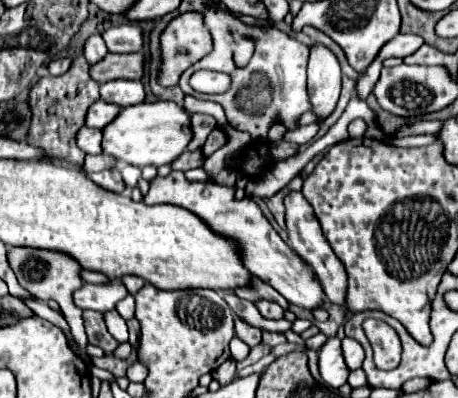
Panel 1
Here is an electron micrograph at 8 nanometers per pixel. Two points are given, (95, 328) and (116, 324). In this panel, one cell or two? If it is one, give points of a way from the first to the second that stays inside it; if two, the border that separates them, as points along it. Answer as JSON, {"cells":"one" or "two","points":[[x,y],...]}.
{"cells":"two","points":[[104,313],[105,323],[108,332],[110,332],[110,334],[119,343]]}

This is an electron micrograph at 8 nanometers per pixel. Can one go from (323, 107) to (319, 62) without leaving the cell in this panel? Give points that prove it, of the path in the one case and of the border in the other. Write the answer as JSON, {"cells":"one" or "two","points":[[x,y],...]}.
{"cells":"one","points":[[327,85]]}

